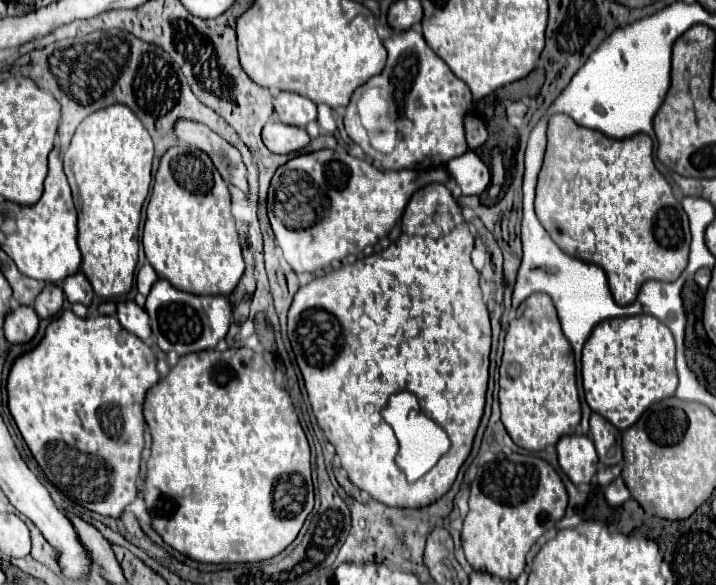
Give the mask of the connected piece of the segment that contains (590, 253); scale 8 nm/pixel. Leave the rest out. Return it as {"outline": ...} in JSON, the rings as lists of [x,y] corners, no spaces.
{"outline":[[[552,115],[548,123],[548,149],[536,187],[538,221],[564,253],[606,271],[612,297],[618,305],[630,305],[644,281],[676,281],[688,265],[688,217],[682,205],[678,205],[672,187],[656,169],[652,149],[654,145],[648,135],[610,139],[600,131],[580,127],[568,115]]]}

